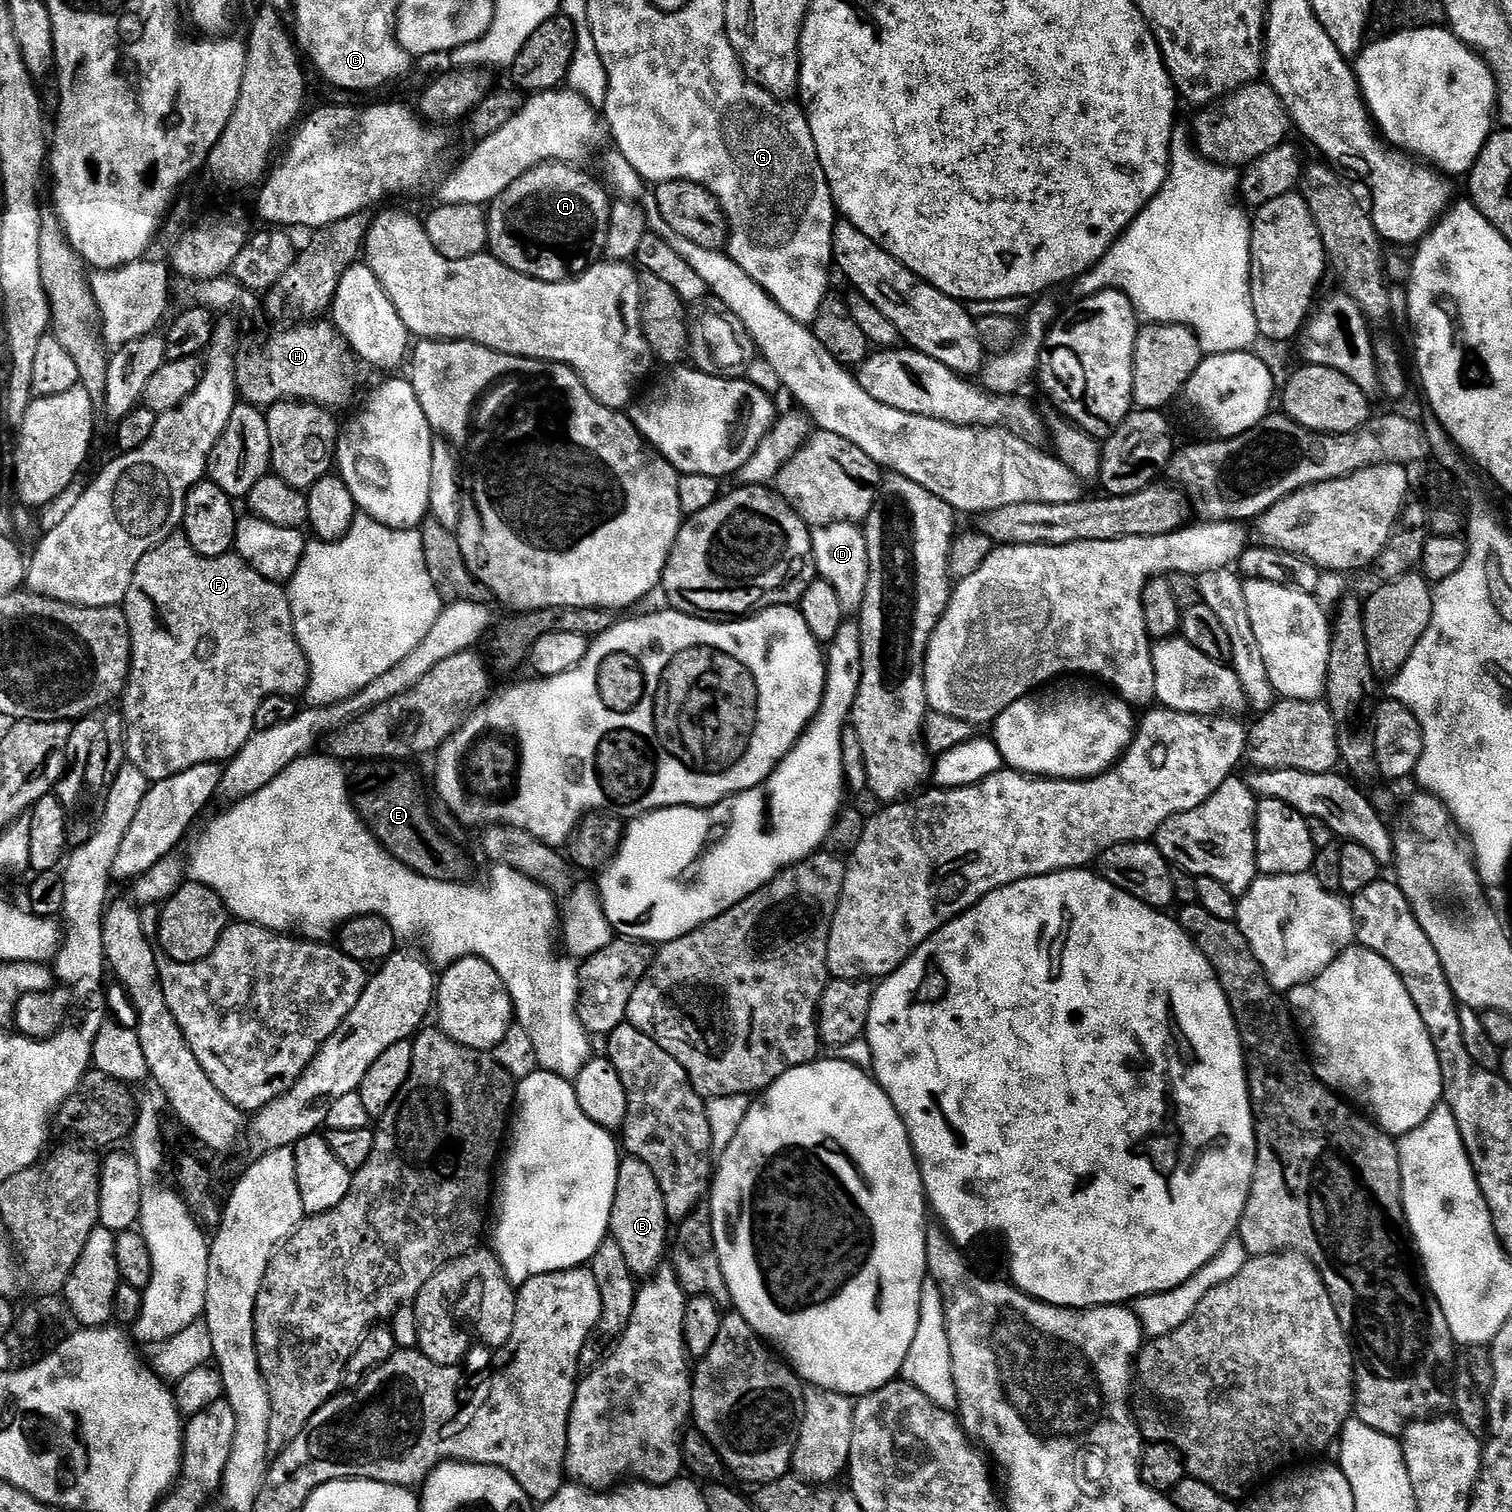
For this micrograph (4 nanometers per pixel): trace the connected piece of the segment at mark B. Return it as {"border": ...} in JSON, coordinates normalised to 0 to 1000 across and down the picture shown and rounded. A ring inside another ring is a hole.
{"border":[[[419,765],[411,767],[409,784],[406,790],[406,798],[402,812],[404,819],[407,820],[411,827],[411,832],[419,845],[431,845],[431,842],[437,838],[438,833],[437,833],[438,831],[440,833],[440,826],[443,823],[443,817],[442,820],[443,808],[440,803],[438,787],[435,784],[435,779],[433,779],[427,769]]]}

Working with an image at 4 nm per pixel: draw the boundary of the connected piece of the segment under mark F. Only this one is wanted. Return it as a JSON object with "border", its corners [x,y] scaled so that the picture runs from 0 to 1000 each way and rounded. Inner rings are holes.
{"border":[[[114,353],[97,366],[91,372],[87,385],[87,388],[124,388],[124,386],[130,389],[130,399],[128,401],[110,401],[103,406],[103,409],[96,409],[96,410],[91,410],[91,406],[89,406],[89,405],[84,405],[87,438],[84,454],[81,460],[81,465],[82,464],[81,491],[83,495],[84,505],[91,507],[99,517],[115,515],[116,513],[126,509],[126,507],[134,507],[134,505],[146,505],[153,503],[154,500],[158,499],[160,493],[163,493],[163,491],[169,483],[169,472],[175,463],[179,460],[200,461],[204,456],[204,436],[201,434],[200,427],[196,424],[190,392],[183,384],[177,384],[173,380],[169,378],[166,374],[157,366],[136,369],[126,362],[122,354]]]}

